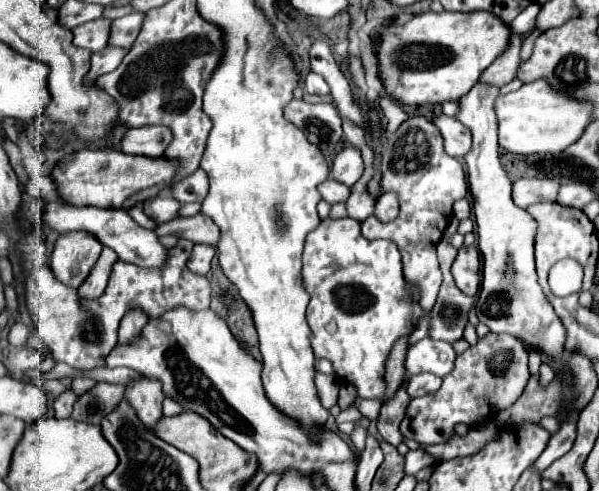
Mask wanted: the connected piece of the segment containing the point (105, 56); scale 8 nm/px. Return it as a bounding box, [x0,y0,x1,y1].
[85,47,127,85]

